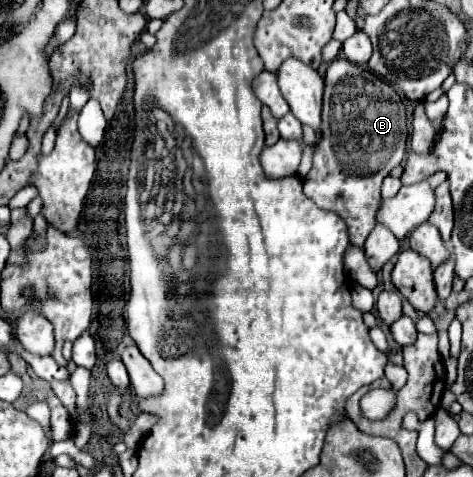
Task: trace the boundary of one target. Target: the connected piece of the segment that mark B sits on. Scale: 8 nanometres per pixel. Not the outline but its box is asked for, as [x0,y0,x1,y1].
[303,58,407,246]

